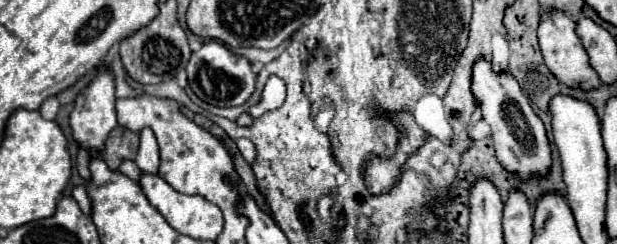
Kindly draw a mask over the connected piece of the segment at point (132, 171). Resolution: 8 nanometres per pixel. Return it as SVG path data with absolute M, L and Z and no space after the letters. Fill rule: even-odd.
M125 159L125 163L121 163L119 171L121 171L123 175L127 175L129 179L133 179L133 181L137 181L137 179L139 179L139 175L141 175L139 167L137 167L137 165L135 165L135 161L131 161L131 159Z

